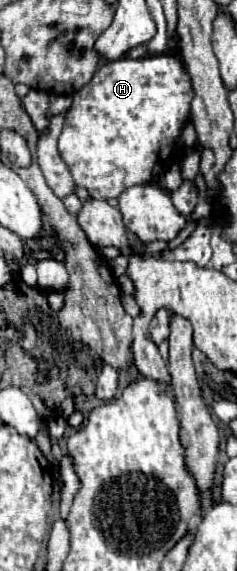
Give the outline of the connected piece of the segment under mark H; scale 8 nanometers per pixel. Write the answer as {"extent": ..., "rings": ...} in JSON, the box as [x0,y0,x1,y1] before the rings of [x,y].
{"extent":[60,54,192,200],"rings":[[[156,54],[138,60],[120,58],[106,62],[94,74],[92,82],[74,94],[60,136],[60,154],[70,168],[74,182],[86,188],[92,198],[110,200],[118,198],[126,188],[150,184],[156,176],[162,176],[168,168],[168,164],[162,162],[170,158],[174,142],[180,138],[180,132],[190,118],[192,96],[190,76],[176,56]]]}

